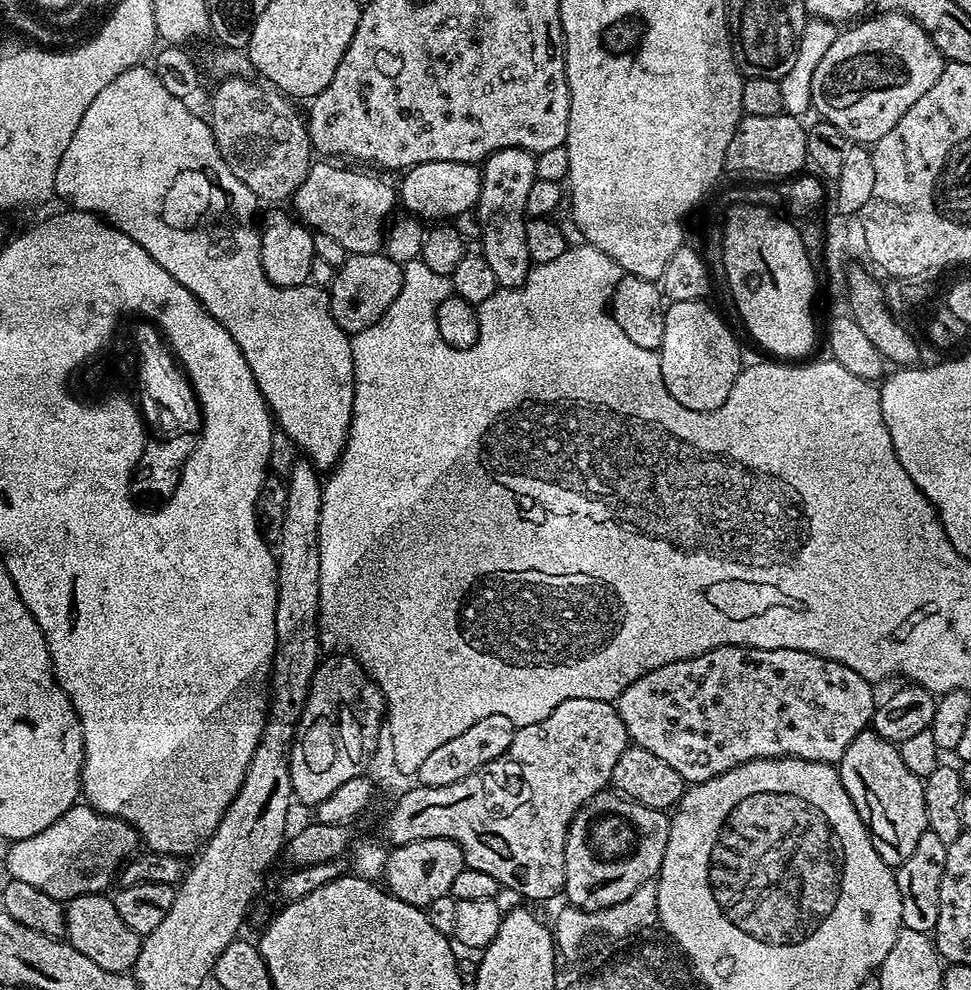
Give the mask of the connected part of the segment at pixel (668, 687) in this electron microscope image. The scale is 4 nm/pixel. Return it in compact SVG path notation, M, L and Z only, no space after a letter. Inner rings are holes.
M731 644L715 648L706 654L698 654L694 658L675 660L666 666L658 666L658 670L650 670L646 674L642 674L642 678L630 682L630 686L626 686L626 690L622 690L615 705L628 731L629 741L635 747L650 750L650 754L662 758L662 762L666 762L666 766L678 770L680 777L689 785L693 785L706 782L710 778L736 767L737 764L745 764L751 760L765 760L771 756L797 756L800 760L813 760L814 762L835 765L842 758L846 746L850 746L850 742L854 742L856 735L865 731L872 723L872 715L878 703L878 696L872 693L872 688L873 685L870 681L862 678L862 674L854 674L854 670L850 670L850 666L815 656L809 652L782 650L781 648L762 650L761 648L746 648L739 644Z

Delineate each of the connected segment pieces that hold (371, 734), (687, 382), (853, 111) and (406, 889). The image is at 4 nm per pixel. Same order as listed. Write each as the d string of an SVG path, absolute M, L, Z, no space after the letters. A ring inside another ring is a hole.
M332 654L329 658L321 659L320 663L316 665L316 673L308 687L308 697L306 704L300 715L300 720L296 724L296 737L292 739L292 748L288 751L288 765L290 766L290 782L292 783L292 794L297 801L300 800L309 806L321 804L326 798L330 798L330 794L334 794L334 790L338 790L338 786L342 786L342 782L350 782L350 778L361 775L365 771L364 767L368 764L368 759L372 756L372 751L376 748L376 739L380 736L380 728L382 732L382 725L386 720L386 709L384 707L384 696L380 692L380 687L377 686L368 673L364 671L364 667L356 660L355 656L351 654Z
M704 300L671 302L664 309L664 329L658 349L662 382L686 410L713 412L730 398L742 367L740 344L728 324Z
M901 12L869 15L845 27L818 62L818 70L810 78L812 108L819 119L836 126L848 142L871 146L934 86L945 63L914 18Z
M426 838L409 844L397 844L387 853L382 875L387 891L410 906L427 909L430 902L449 895L454 878L465 867L462 850L446 838Z

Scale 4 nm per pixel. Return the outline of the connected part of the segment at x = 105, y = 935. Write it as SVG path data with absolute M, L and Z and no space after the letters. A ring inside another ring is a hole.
M95 892L67 901L64 931L67 943L72 944L78 954L86 954L90 962L102 966L102 970L132 972L135 969L142 937L122 922L111 895Z

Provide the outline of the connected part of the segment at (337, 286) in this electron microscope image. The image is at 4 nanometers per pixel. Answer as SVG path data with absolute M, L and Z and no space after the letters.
M383 251L349 255L347 259L344 265L340 264L335 269L335 276L326 291L334 322L343 332L355 334L366 330L366 326L374 326L374 322L390 310L390 302L394 302L394 298L398 298L398 290L402 290L404 269Z

